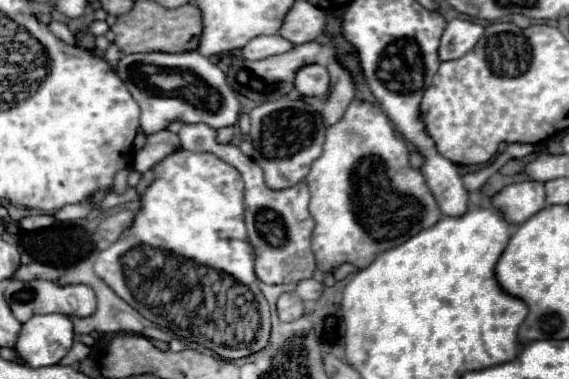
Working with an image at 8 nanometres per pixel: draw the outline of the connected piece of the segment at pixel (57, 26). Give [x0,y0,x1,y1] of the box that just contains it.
[49,22,75,44]

